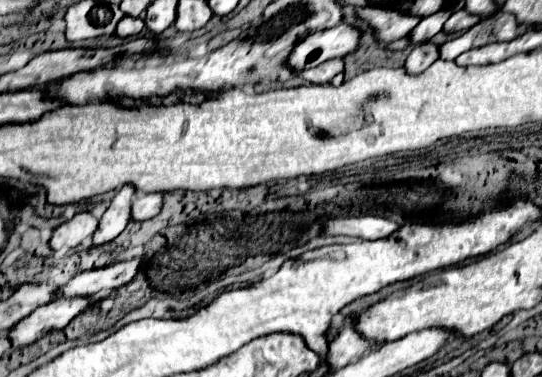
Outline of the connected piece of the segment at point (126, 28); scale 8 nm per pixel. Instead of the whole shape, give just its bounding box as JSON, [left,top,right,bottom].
[117,17,145,37]

